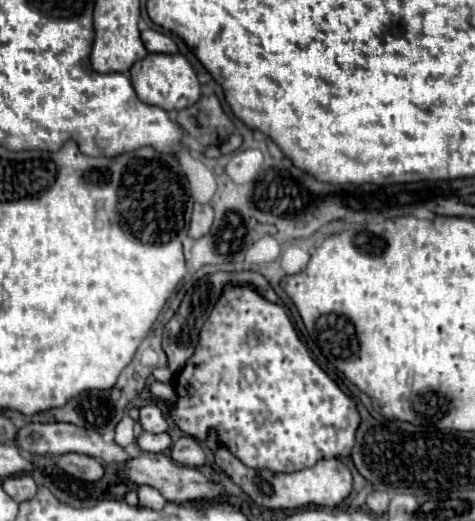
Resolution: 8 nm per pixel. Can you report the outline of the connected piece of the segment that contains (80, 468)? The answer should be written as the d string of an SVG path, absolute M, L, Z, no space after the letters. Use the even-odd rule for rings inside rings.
M67 453L57 459L57 467L83 481L99 481L103 477L103 467L97 463L95 457L89 455Z

